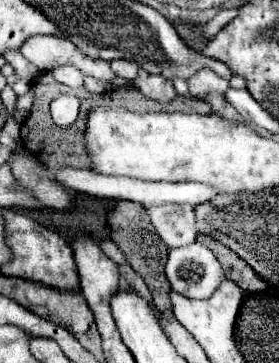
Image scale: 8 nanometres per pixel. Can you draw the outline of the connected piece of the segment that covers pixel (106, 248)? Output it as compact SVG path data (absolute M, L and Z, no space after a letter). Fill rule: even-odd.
M102 241L100 247L102 247L102 251L106 253L106 257L110 257L116 265L126 265L126 257L122 255L122 251L120 251L112 241Z

